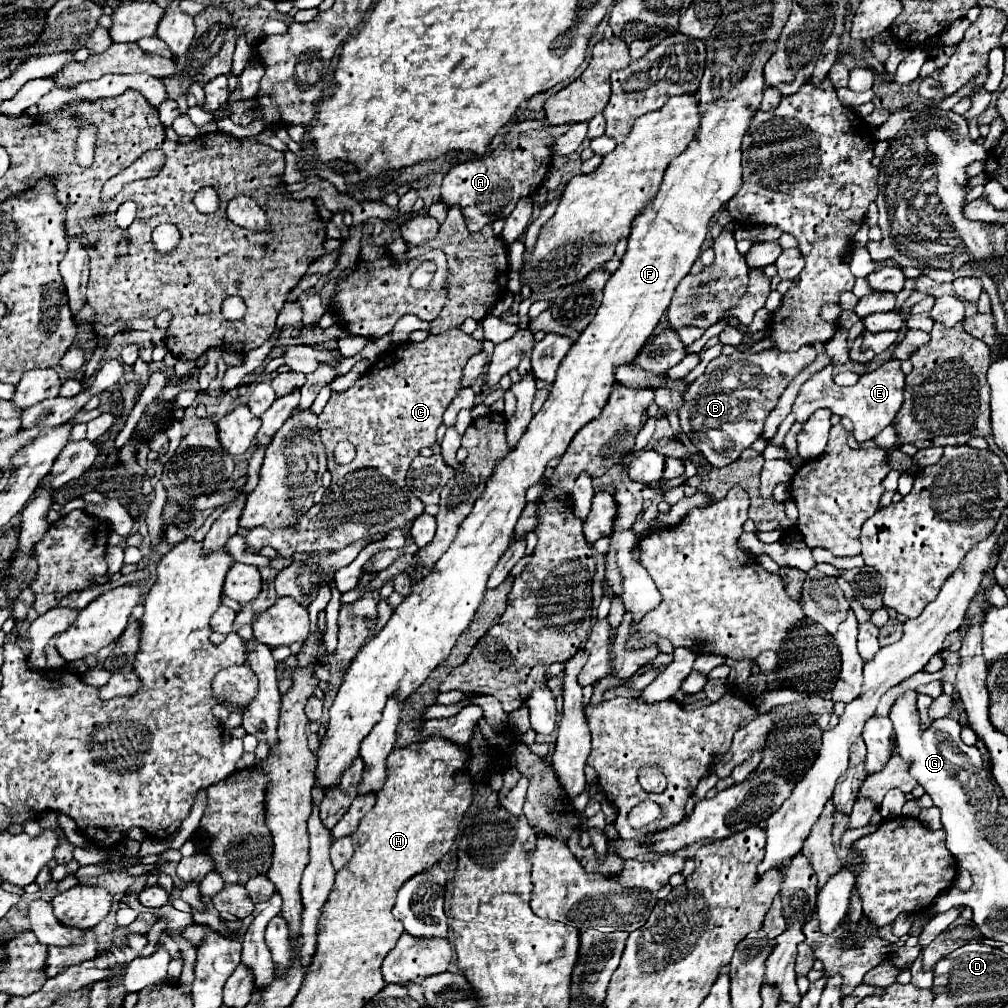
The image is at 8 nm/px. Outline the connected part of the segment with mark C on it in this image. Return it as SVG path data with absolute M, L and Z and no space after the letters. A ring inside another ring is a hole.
M448 329L440 335L428 335L424 341L406 341L394 351L378 359L350 389L342 393L332 393L324 411L318 415L320 437L328 455L328 471L332 473L332 483L326 489L322 503L312 505L296 523L286 529L252 527L246 535L246 545L252 553L262 547L276 549L282 557L292 557L294 553L314 553L324 549L342 549L354 541L374 539L376 535L390 535L394 529L406 529L416 517L422 515L424 503L414 493L406 491L406 471L412 459L422 447L432 447L436 443L436 431L442 425L442 413L452 403L458 393L464 363L482 351L482 343L472 339L472 335L462 329ZM342 441L350 441L356 447L356 457L348 465L338 465L334 461L334 447Z

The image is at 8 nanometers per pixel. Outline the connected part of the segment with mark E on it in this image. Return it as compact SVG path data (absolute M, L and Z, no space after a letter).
M888 361L888 363L880 365L878 369L874 369L870 373L864 373L856 385L852 385L852 387L838 387L832 381L830 365L828 365L822 371L818 371L816 375L812 375L800 387L800 393L796 395L790 413L796 417L796 421L804 423L808 419L808 415L812 415L812 411L816 411L818 407L828 407L832 413L852 421L854 437L856 437L856 441L862 443L862 441L874 439L884 427L888 427L892 423L894 415L898 413L898 409L902 405L904 377L906 375L900 369L900 361Z

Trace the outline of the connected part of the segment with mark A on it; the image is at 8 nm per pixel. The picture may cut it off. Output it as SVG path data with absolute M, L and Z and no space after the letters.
M526 119L514 123L510 133L494 149L492 155L458 163L444 175L442 201L448 207L462 207L470 231L480 231L484 225L496 219L506 219L518 199L532 195L542 185L552 163L552 145L568 129L568 123L550 125L546 123L546 119Z

